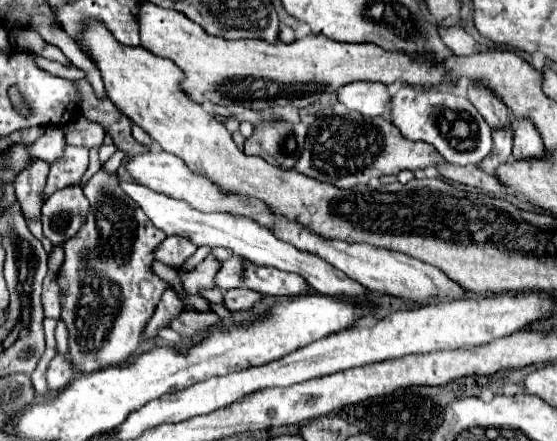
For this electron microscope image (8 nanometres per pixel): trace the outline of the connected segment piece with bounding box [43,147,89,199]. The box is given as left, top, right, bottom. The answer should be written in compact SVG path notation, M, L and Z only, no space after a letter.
M67 147L65 155L57 163L51 165L43 197L47 199L51 193L55 193L67 185L75 185L83 177L83 173L87 171L87 165L89 165L89 151L87 149Z

